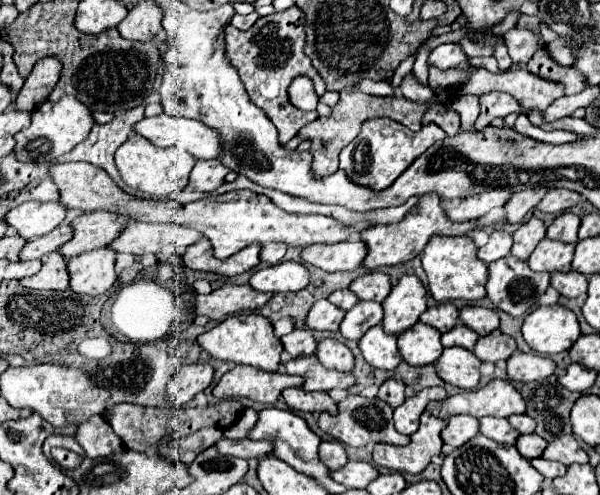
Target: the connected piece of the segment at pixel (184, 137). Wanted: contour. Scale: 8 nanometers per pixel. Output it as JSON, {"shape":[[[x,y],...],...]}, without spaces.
{"shape":[[[161,113],[157,117],[145,117],[133,125],[133,131],[145,137],[155,147],[183,147],[195,159],[219,157],[219,135],[195,119],[169,117]]]}

